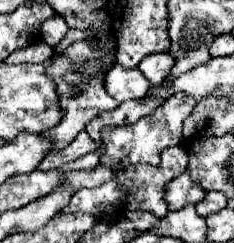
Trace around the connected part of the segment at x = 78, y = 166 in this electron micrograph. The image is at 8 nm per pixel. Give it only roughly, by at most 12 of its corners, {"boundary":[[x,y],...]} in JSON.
{"boundary":[[104,146],[60,170],[88,170],[96,168]]}

